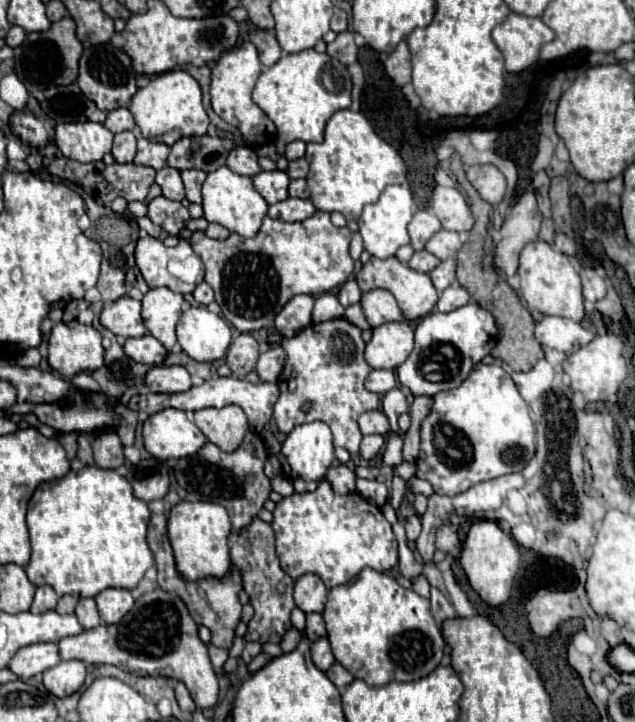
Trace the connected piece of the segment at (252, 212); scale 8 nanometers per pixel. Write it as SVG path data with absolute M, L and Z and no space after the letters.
M219 167L211 171L203 183L203 209L205 219L211 223L219 223L233 233L243 237L257 235L263 217L267 215L267 201L255 191L251 177L243 177L233 173L229 167Z

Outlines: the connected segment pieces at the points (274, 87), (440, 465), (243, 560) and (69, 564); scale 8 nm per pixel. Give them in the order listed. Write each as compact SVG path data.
M281 49L279 61L261 73L253 89L253 101L275 123L279 137L287 143L295 139L301 139L305 143L321 143L329 117L335 111L349 109L351 87L353 83L347 65L339 63L327 53L317 53L313 49L301 53L285 53Z
M477 363L469 373L469 379L453 391L441 391L435 395L435 403L421 425L421 451L417 457L417 477L433 485L439 495L457 495L471 485L495 479L501 475L523 471L529 459L535 455L535 425L531 421L531 409L519 395L511 375L499 365Z
M243 537L241 543L231 547L231 561L237 565L243 573L243 589L247 591L251 605L255 609L253 619L247 625L245 641L257 641L257 643L279 643L283 633L291 629L291 609L295 607L293 601L293 579L279 567L279 559L275 555L275 543L267 537Z
M85 465L59 481L43 483L27 511L33 549L27 577L35 585L51 585L59 597L95 597L109 587L135 589L145 571L155 565L147 545L149 519L147 503L135 499L129 481L113 469Z

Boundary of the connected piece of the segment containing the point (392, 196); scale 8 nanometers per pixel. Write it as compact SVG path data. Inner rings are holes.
M389 185L383 189L383 193L379 195L379 199L375 203L365 205L363 215L359 219L359 233L365 241L365 249L379 259L387 259L391 255L395 255L395 251L403 245L409 245L409 233L407 233L407 225L413 217L415 211L415 201L411 195L409 187L403 185Z

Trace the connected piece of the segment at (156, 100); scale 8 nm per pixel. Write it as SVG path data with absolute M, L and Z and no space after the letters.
M167 71L151 79L151 83L139 89L129 105L129 111L135 117L135 123L141 129L141 135L149 141L173 145L181 137L205 135L209 127L209 117L203 107L203 93L199 83L187 71Z

